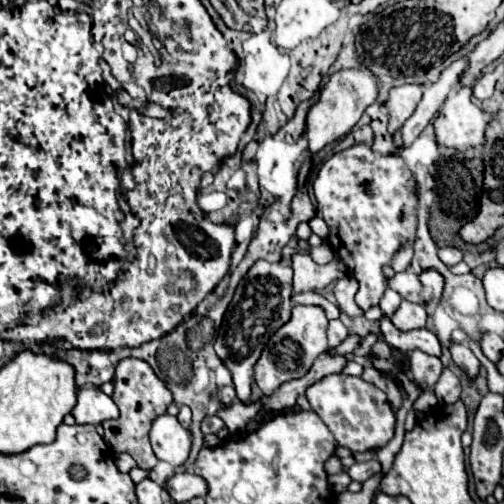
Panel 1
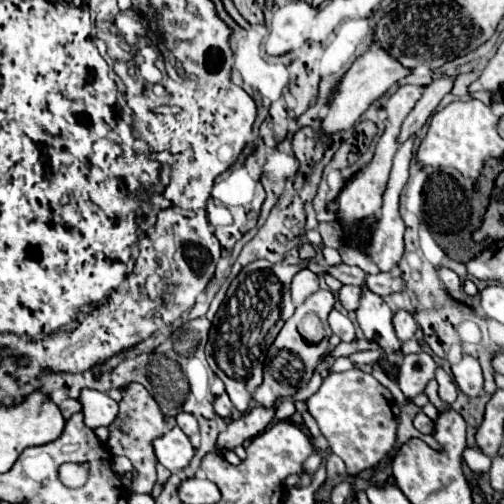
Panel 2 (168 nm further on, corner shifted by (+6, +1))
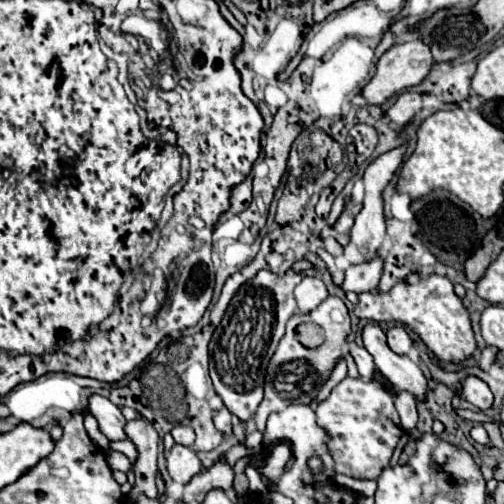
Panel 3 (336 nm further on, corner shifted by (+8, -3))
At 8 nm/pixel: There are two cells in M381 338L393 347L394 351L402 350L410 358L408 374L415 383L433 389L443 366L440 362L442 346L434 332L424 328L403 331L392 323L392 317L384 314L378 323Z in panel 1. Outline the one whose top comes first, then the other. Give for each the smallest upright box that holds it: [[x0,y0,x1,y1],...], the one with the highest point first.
[[378,314,442,358],[407,349,443,389]]

